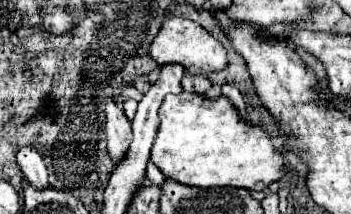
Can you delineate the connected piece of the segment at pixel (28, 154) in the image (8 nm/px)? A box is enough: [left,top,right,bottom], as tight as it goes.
[16,146,50,190]

